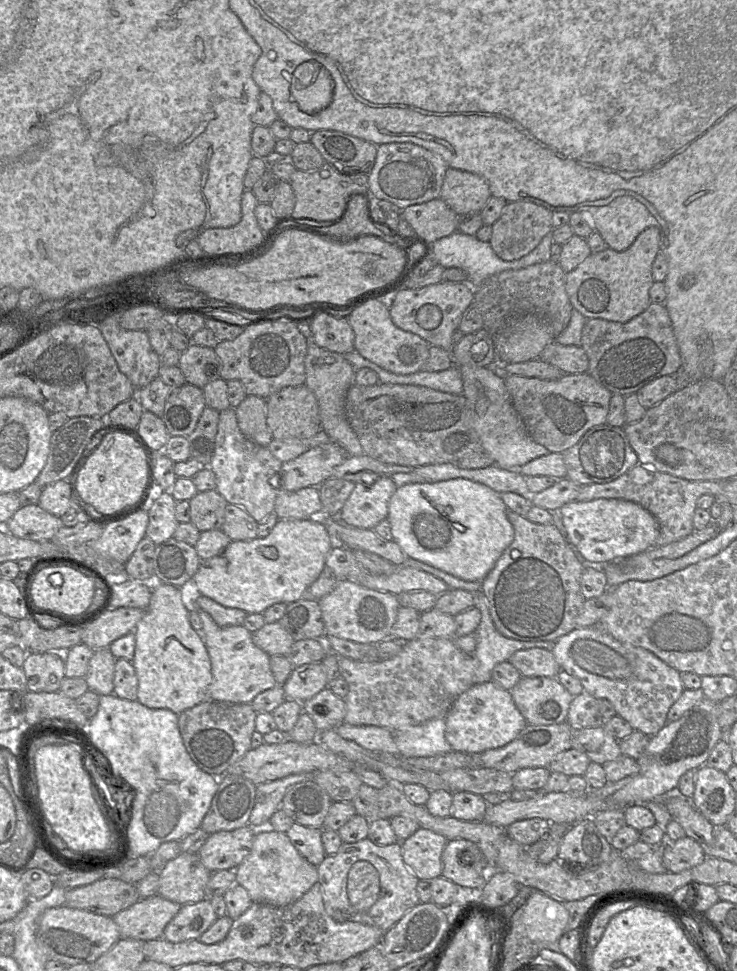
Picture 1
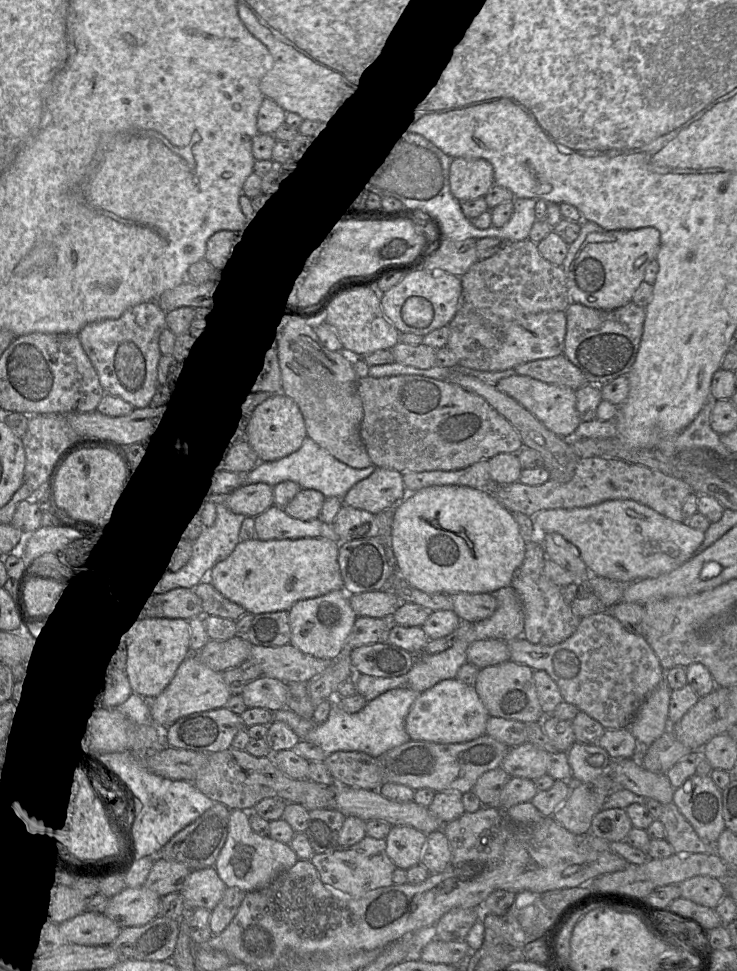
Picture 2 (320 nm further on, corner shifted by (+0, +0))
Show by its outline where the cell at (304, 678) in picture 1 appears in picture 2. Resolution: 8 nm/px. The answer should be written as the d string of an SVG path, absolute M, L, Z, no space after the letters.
M261 676L246 683L241 693L247 708L265 708L271 712L287 709L288 683Z

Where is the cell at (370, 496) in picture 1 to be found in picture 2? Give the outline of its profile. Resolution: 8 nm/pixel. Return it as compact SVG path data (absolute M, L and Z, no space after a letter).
M376 468L367 478L356 483L342 498L343 504L373 515L394 508L406 496L402 473Z

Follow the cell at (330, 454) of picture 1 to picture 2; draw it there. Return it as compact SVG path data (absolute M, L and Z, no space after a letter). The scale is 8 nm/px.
M265 483L244 484L225 496L225 505L235 514L255 518L274 505L273 487Z

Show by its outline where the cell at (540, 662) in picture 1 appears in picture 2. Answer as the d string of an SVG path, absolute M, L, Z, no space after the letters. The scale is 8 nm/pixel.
M486 639L473 642L466 651L467 663L478 669L494 666L510 660L507 642L497 639Z

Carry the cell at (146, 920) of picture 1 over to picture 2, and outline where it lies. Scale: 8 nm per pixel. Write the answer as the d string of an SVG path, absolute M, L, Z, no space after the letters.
M89 911L57 926L64 943L86 946L111 945L122 929L104 913Z

